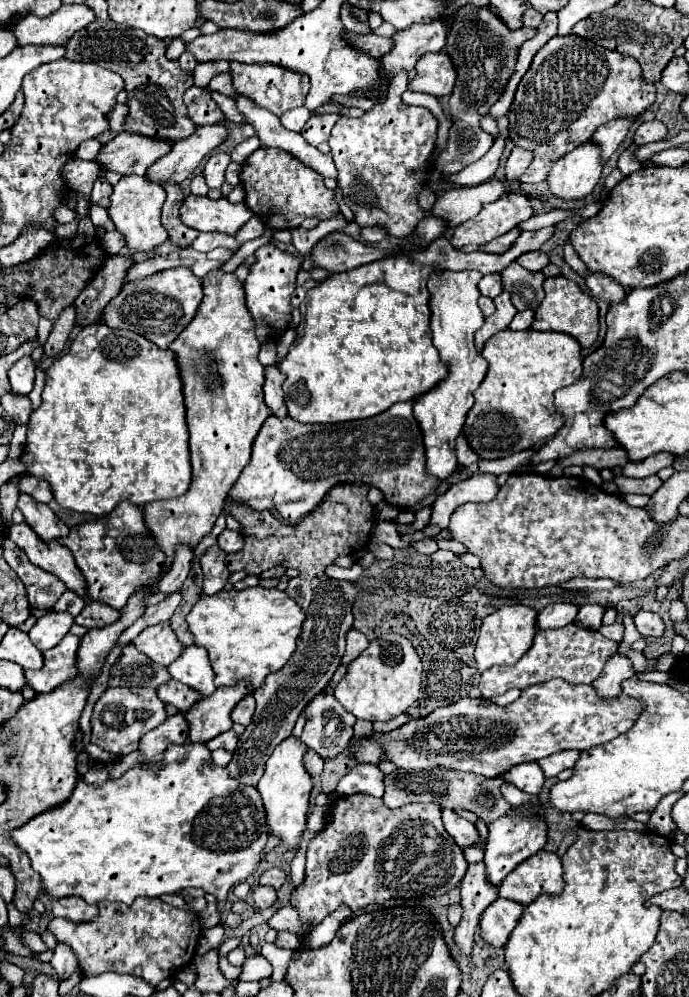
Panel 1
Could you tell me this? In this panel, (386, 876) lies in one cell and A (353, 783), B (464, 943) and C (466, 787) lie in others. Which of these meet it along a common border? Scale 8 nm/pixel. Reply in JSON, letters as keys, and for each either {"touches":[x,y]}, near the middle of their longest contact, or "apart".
{"A":{"touches":[359,792]},"B":{"touches":[464,875]},"C":{"touches":[408,803]}}

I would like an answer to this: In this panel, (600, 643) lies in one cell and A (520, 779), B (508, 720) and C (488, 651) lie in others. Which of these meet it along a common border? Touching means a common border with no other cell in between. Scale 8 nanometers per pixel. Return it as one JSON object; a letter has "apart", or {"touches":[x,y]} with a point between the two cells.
{"A":"apart","B":{"touches":[558,678]},"C":{"touches":[516,661]}}

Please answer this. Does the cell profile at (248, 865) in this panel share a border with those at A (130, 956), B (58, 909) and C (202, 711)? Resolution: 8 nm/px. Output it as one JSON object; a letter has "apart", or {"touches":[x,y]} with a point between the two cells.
{"A":{"touches":[127,904]},"B":{"touches":[79,897]},"C":{"touches":[196,742]}}

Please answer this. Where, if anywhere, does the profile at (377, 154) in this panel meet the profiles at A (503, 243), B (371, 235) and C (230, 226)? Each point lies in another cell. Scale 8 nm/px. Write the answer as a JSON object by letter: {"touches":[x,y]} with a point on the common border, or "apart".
{"A":"apart","B":{"touches":[377,225]},"C":"apart"}

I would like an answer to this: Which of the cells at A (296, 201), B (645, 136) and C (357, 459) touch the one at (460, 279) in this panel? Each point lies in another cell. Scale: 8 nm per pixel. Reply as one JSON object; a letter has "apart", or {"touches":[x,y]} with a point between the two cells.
{"A":"apart","B":"apart","C":{"touches":[424,445]}}

